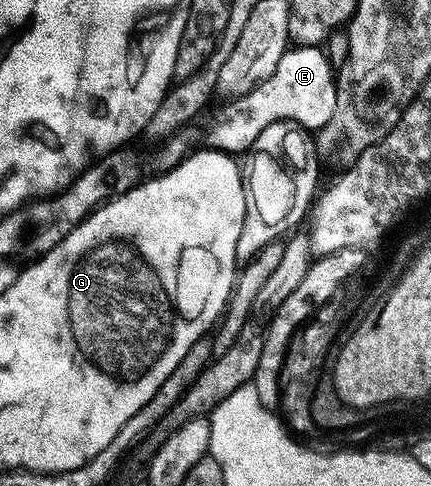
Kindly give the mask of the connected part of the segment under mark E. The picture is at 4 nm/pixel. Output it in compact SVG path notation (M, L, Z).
M290 47L283 58L279 58L279 66L275 66L271 78L259 82L247 95L236 97L230 103L233 105L218 118L211 132L212 147L230 154L248 153L255 138L259 138L271 122L280 120L299 122L305 128L318 130L332 118L338 95L335 68L329 63L328 55L320 47Z

